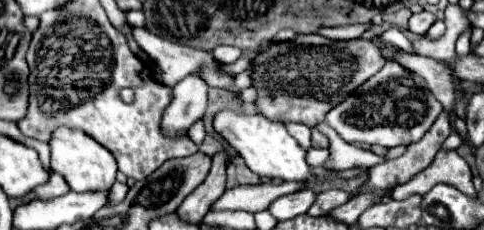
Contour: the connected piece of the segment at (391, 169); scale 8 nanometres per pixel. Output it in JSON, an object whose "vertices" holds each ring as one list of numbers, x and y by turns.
{"vertices":[[443,110,435,120,435,124,431,126,431,130,417,144,411,144,403,156,373,166,369,170,371,182,367,180,367,184,361,190,375,188,379,184,381,188,389,190,389,186,395,186,395,184,399,186,409,182,413,176,417,176,423,168,427,168,433,162,435,154,439,152,441,144,449,134,451,134,451,114]]}

